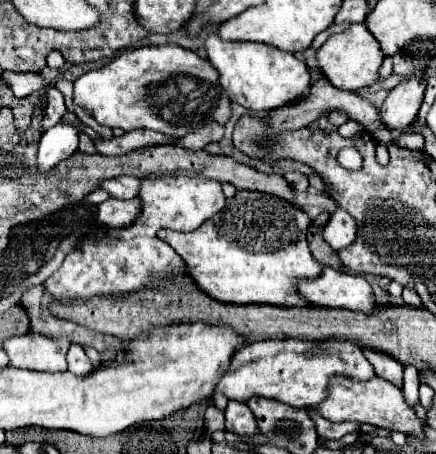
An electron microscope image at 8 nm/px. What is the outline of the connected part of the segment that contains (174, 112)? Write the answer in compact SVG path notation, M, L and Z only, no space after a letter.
M160 44L160 46L144 46L138 50L128 50L118 58L114 58L108 66L80 76L74 82L74 102L84 106L102 126L122 128L126 132L156 130L178 138L196 132L198 128L210 122L218 122L224 126L232 114L230 98L226 90L222 90L214 66L206 58L200 58L196 52L176 44Z

